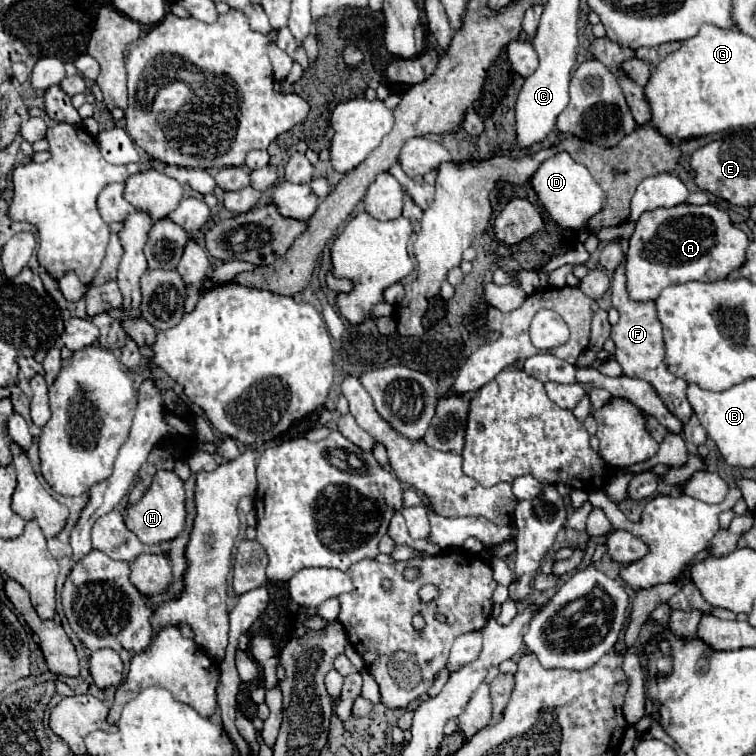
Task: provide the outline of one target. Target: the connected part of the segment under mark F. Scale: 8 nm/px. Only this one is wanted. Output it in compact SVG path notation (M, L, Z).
M625 259L613 273L611 281L611 291L613 291L613 307L619 311L621 319L611 331L611 339L615 341L615 359L621 365L623 373L627 377L639 377L651 383L657 393L661 395L663 403L669 407L669 411L679 417L683 423L689 421L693 415L693 409L685 397L687 381L673 375L669 367L665 365L665 347L663 347L663 333L661 333L661 323L657 319L655 303L653 301L633 301L627 295L627 277L625 277Z

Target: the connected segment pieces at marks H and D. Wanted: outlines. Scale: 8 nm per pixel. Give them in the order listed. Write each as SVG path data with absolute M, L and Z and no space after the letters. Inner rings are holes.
M157 471L143 497L137 503L129 505L125 511L125 525L129 525L129 531L133 531L145 545L175 539L183 531L183 523L185 523L185 491L183 481L175 475L175 471Z
M557 153L549 157L547 161L541 163L541 167L533 173L531 185L551 215L551 219L561 227L561 229L581 229L587 225L587 221L601 211L605 205L605 195L601 187L595 183L591 173L587 171L585 165L575 163L567 153Z

